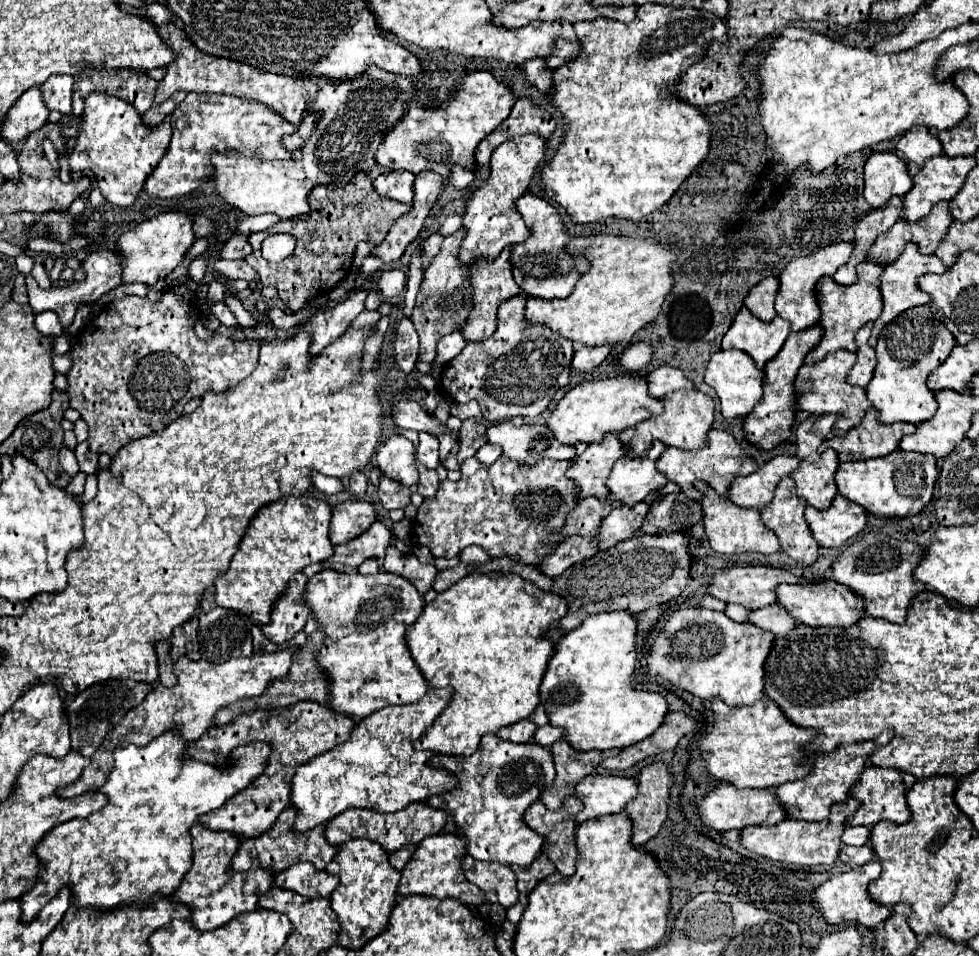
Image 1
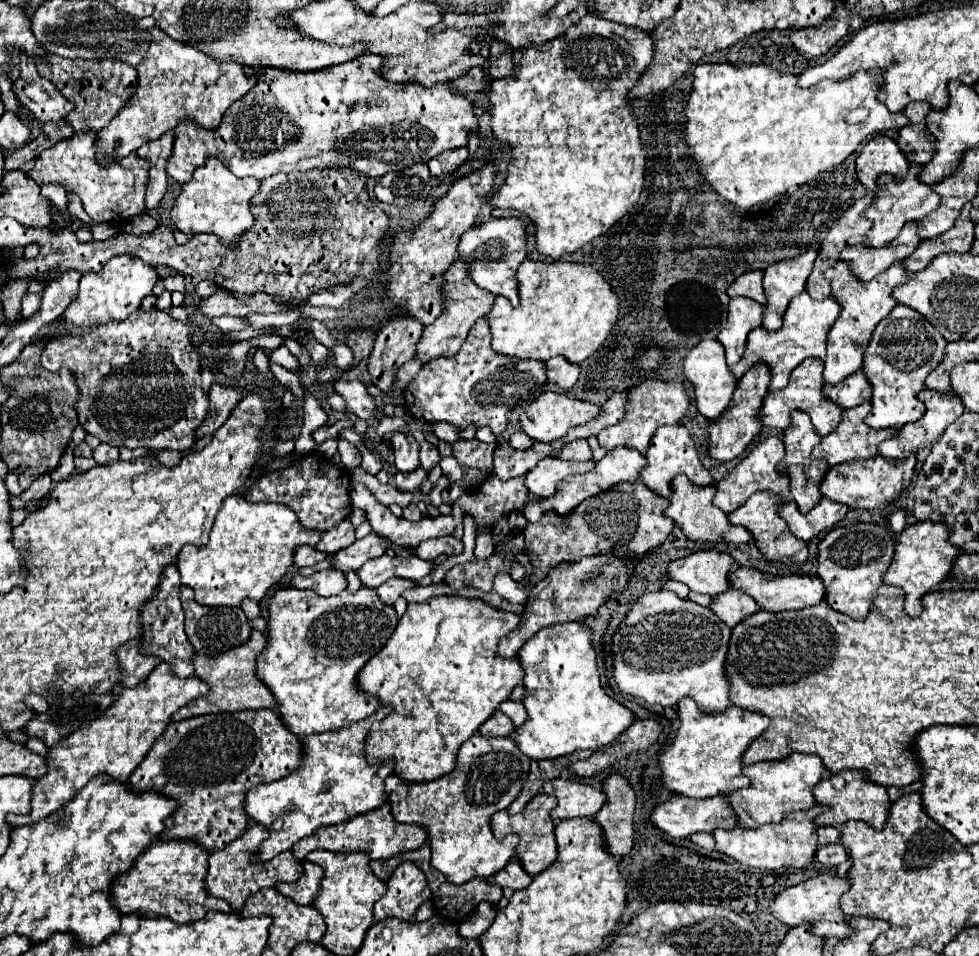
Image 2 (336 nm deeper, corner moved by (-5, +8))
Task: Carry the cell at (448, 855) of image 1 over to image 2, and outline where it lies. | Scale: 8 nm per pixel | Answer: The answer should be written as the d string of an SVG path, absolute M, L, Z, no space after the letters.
M400 864L386 882L386 888L386 894L374 906L376 922L384 918L398 918L408 922L414 918L418 906L430 900L426 876L422 876L414 864Z

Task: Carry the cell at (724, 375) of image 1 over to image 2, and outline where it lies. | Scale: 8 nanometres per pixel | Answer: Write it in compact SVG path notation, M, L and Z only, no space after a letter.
M702 340L702 344L696 344L684 358L684 378L692 382L694 386L694 400L698 412L708 418L716 420L726 406L730 404L730 396L734 394L736 388L736 378L728 370L728 364L724 360L724 348L718 340Z

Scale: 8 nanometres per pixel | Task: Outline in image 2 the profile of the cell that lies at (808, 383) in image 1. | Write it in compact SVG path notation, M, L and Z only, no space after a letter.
M806 360L806 362L798 364L784 390L766 394L764 404L758 412L760 424L768 426L768 428L774 428L774 430L784 430L786 424L790 424L790 412L802 410L810 416L818 436L826 436L828 432L834 432L834 428L838 426L838 420L842 418L842 408L838 408L836 404L830 404L830 400L826 400L822 396L822 384L824 384L824 380L822 380L822 360Z

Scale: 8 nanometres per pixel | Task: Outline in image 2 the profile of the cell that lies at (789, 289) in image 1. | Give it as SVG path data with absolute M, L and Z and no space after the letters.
M810 250L796 258L782 260L778 264L770 264L770 268L764 270L764 316L762 316L762 328L768 332L774 332L782 326L782 316L794 296L804 292L806 280L810 276L810 268L816 260L818 252Z

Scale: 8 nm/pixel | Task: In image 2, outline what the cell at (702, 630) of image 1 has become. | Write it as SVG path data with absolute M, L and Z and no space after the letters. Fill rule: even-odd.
M668 590L648 592L638 598L638 602L630 608L628 616L620 622L618 630L612 636L616 686L624 694L642 698L648 704L656 704L664 708L676 706L680 698L690 696L696 702L698 710L706 714L724 712L730 706L730 700L728 700L730 684L726 684L726 676L722 672L728 640L730 640L730 628L722 624L718 616L712 616L708 608L698 606L692 600L678 598L674 592L668 592ZM676 638L682 638L682 644L678 644Z

